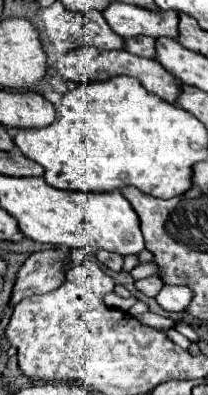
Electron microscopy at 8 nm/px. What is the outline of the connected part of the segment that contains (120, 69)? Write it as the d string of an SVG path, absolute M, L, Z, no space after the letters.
M94 47L74 49L72 53L68 53L56 61L56 71L66 81L74 81L78 85L90 83L90 81L106 81L106 79L112 79L116 75L128 75L128 77L138 79L146 91L158 95L160 99L164 99L172 105L176 103L180 89L182 89L182 85L156 59L144 59L144 57L132 55L128 51L102 51L102 49L94 49Z

